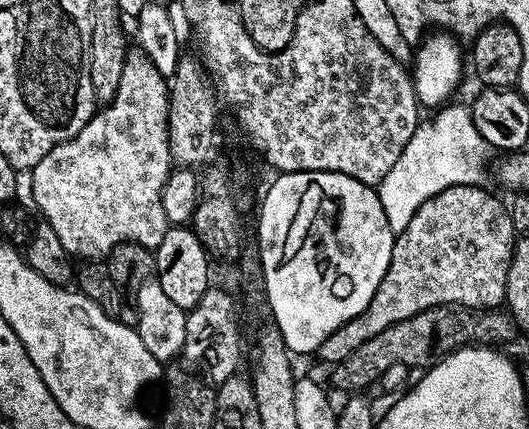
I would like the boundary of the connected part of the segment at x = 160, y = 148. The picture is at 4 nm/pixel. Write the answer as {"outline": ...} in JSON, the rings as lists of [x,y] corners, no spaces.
{"outline":[[[135,49],[130,52],[125,61],[125,69],[121,73],[121,85],[117,89],[117,97],[112,103],[106,104],[102,109],[96,110],[91,120],[69,141],[57,145],[36,167],[30,168],[31,175],[31,195],[35,198],[35,203],[39,206],[39,211],[43,214],[42,218],[50,225],[57,237],[61,237],[61,245],[72,257],[78,257],[83,261],[99,261],[106,257],[110,251],[119,243],[140,243],[149,248],[157,248],[165,237],[168,229],[168,221],[165,217],[165,205],[163,204],[163,193],[167,185],[167,178],[171,176],[173,170],[173,160],[171,157],[171,146],[169,145],[169,133],[167,132],[167,104],[169,102],[169,83],[162,73],[155,68],[153,61],[143,54],[142,51]]]}

